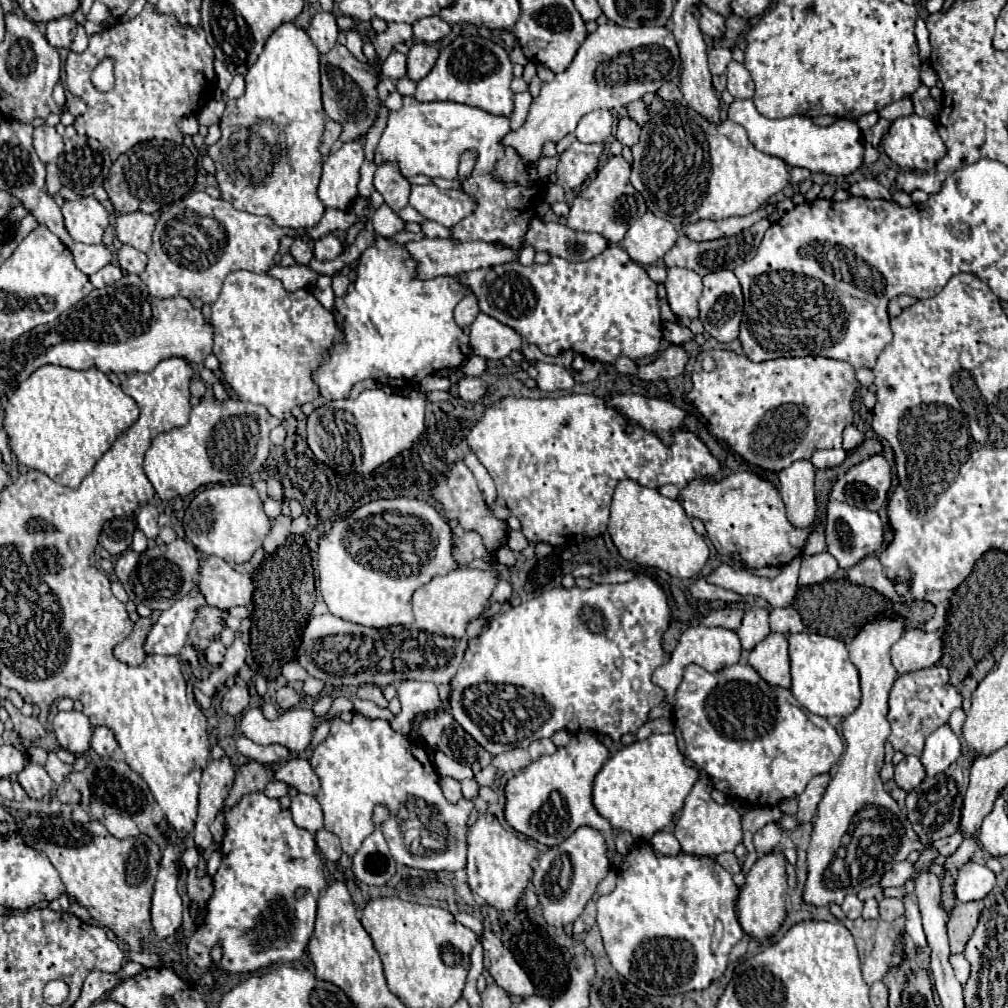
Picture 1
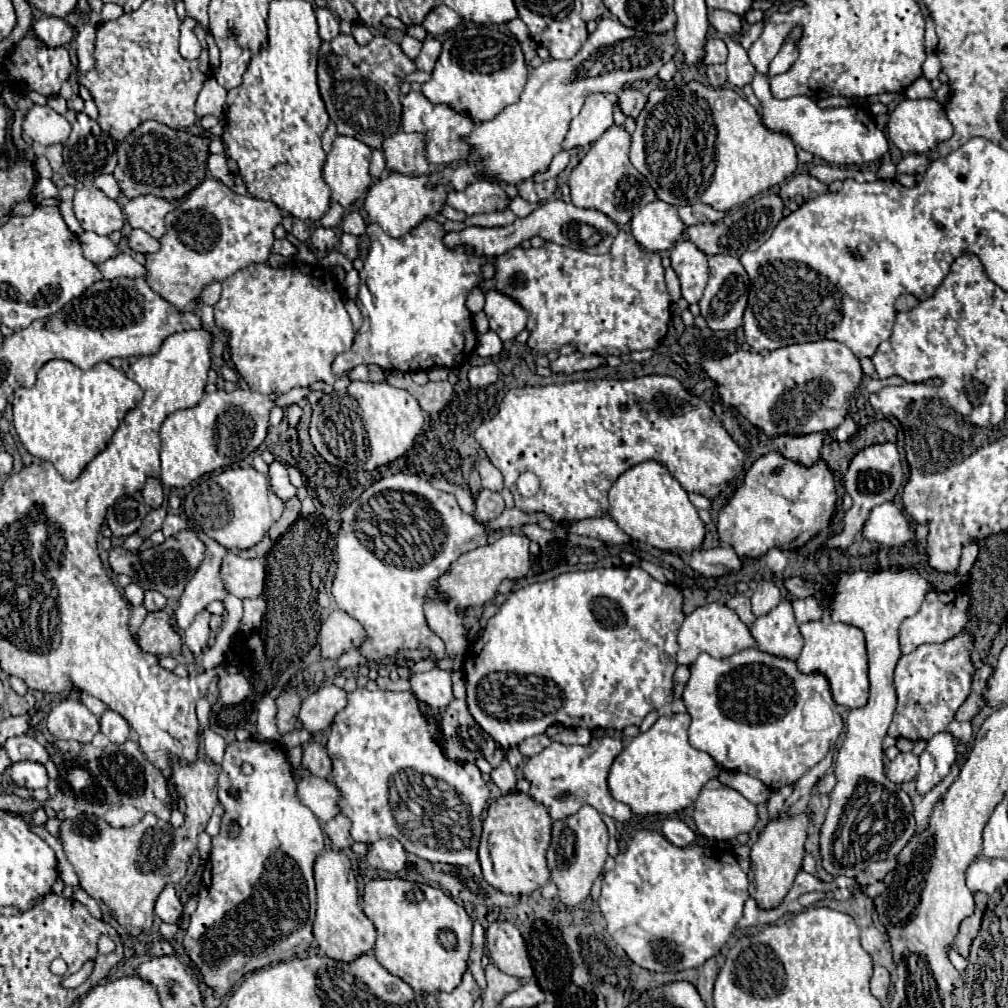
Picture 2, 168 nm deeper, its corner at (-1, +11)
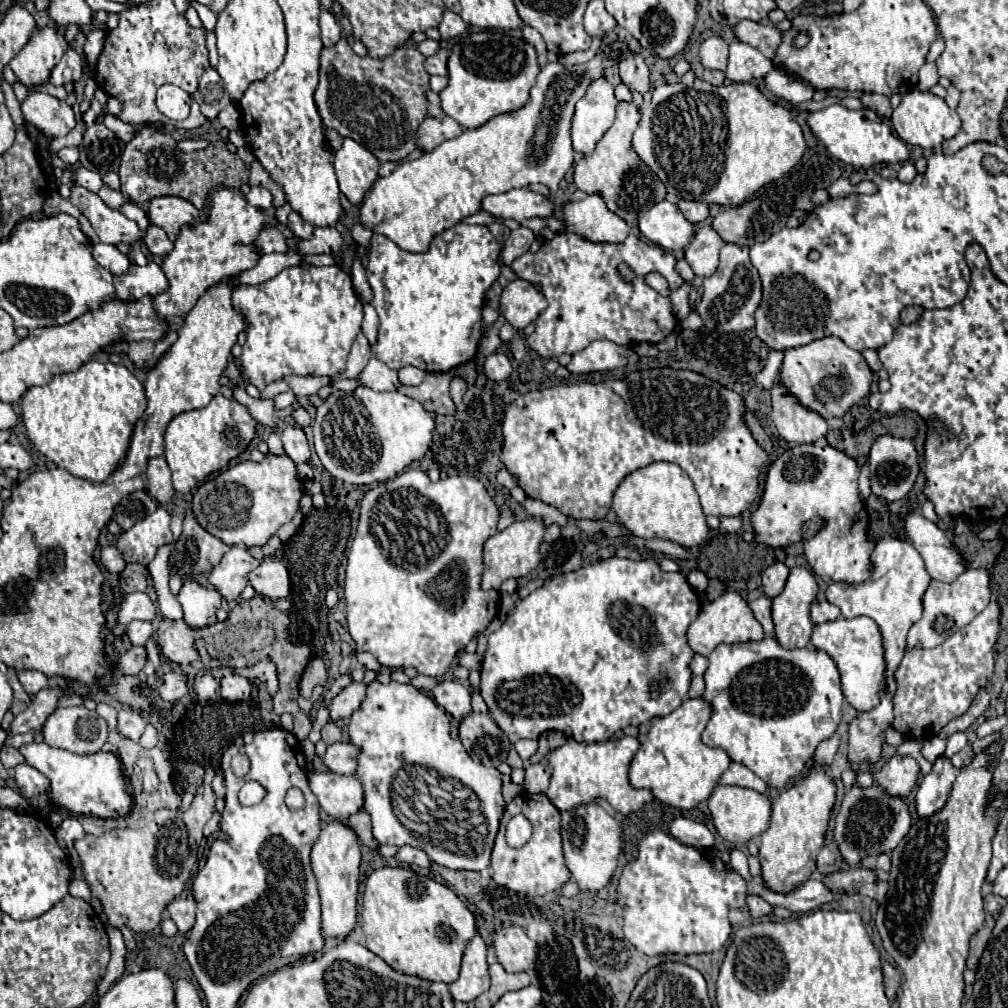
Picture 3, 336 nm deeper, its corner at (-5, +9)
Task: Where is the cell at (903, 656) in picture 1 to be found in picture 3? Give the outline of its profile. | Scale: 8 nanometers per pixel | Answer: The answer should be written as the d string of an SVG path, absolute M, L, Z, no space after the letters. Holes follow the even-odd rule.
M970 568L952 584L932 580L922 598L924 614L918 622L912 624L912 628L908 632L908 648L918 648L918 646L934 648L934 646L942 644L954 632L964 628L966 624L970 624L988 606L990 596L992 596L992 586L990 586L990 576L986 570Z

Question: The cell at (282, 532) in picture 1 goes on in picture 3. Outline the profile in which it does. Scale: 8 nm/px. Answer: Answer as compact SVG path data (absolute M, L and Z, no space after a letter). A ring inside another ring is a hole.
M298 512L298 514L294 516L294 520L290 520L288 524L284 524L284 526L278 530L278 536L280 536L282 542L288 542L288 540L296 534L296 530L298 530L300 524L302 524L302 518L304 518L304 514Z

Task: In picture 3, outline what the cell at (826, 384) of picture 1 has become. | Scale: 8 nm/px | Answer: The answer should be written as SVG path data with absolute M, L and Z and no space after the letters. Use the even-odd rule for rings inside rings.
M824 336L806 346L786 350L784 364L780 368L780 380L784 382L784 386L788 386L788 390L792 390L792 394L796 394L796 398L804 402L804 406L812 406L812 410L816 410L824 418L842 418L852 404L856 404L870 392L872 378L874 372L870 370L862 354L848 348L836 336Z

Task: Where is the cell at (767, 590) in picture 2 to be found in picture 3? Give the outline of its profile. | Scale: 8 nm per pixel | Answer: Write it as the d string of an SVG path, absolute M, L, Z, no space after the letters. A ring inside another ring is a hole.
M774 562L772 566L768 566L762 572L762 586L768 598L774 598L776 594L780 594L780 590L784 590L784 582L788 578L788 568L784 562Z

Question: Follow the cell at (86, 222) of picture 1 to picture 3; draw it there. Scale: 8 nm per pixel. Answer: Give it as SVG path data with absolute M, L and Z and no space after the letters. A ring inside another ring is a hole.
M78 184L72 186L70 202L76 204L82 214L88 216L98 238L106 244L114 244L114 246L120 242L136 244L146 236L146 230L142 230L136 222L128 220L122 212L108 208L94 192L88 192Z

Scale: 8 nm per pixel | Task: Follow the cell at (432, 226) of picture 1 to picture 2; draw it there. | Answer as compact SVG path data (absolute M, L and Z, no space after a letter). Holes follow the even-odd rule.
M506 208L506 210L500 210L500 212L490 212L490 214L474 214L474 216L468 216L464 220L466 226L506 226L506 224L512 224L516 220L516 216Z

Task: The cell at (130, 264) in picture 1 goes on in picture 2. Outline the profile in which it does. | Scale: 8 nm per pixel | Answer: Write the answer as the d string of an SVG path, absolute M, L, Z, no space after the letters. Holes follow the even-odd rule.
M132 230L132 234L128 236L128 246L132 252L150 254L150 252L156 252L160 248L160 242L156 238L148 236L144 230Z

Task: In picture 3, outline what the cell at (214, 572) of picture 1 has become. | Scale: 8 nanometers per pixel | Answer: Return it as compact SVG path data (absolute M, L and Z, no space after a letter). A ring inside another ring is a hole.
M262 562L248 578L254 590L270 600L288 598L292 592L290 574L282 562Z

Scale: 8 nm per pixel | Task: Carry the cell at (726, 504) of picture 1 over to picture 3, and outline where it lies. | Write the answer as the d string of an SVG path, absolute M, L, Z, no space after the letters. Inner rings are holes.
M826 438L786 450L770 466L762 502L752 514L756 542L774 548L800 542L802 524L818 516L824 520L824 526L806 542L806 558L814 572L826 582L864 582L872 574L870 554L876 544L868 540L870 516L858 492L858 474L858 462L846 452L832 448Z

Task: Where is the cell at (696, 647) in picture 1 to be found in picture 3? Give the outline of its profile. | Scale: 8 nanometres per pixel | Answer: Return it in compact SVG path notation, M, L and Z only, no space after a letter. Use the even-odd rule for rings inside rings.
M726 592L710 604L704 604L698 618L688 628L688 642L696 654L708 656L722 642L758 642L764 638L762 624L756 620L748 602L738 592Z

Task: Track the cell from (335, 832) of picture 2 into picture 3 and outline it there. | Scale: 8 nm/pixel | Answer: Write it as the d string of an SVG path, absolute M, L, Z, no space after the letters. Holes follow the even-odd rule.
M360 810L356 814L352 814L352 818L344 820L344 824L352 826L352 830L356 830L358 838L362 840L362 844L366 844L368 848L378 848L380 844L376 842L376 838L372 836L372 820L370 820L370 814Z

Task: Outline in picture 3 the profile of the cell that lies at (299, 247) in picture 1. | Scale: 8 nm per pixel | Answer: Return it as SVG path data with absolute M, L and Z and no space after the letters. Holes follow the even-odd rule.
M290 212L288 228L294 232L296 238L304 238L304 240L312 238L312 234L314 234L314 226L308 224L306 220L302 220L302 216L298 212Z

